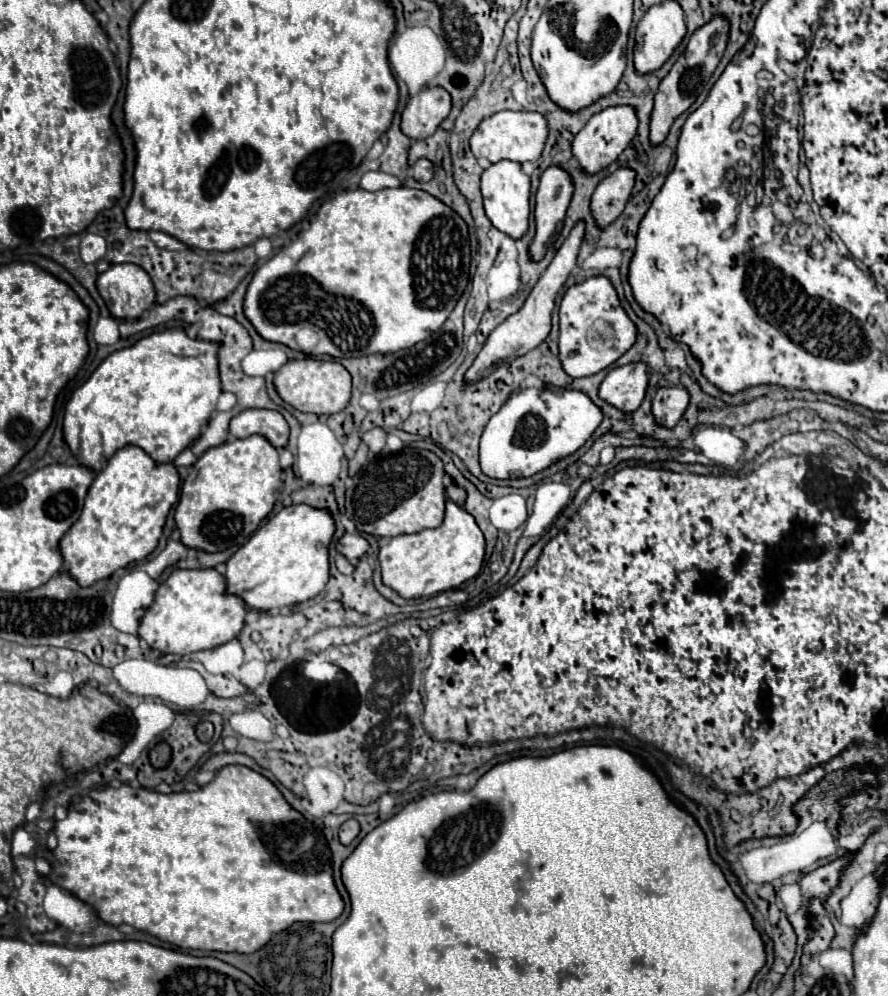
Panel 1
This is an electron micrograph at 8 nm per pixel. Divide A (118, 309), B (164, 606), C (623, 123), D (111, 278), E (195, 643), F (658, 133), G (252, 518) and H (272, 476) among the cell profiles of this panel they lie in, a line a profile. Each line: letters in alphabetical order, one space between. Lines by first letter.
A D
B E
C
F
G H

